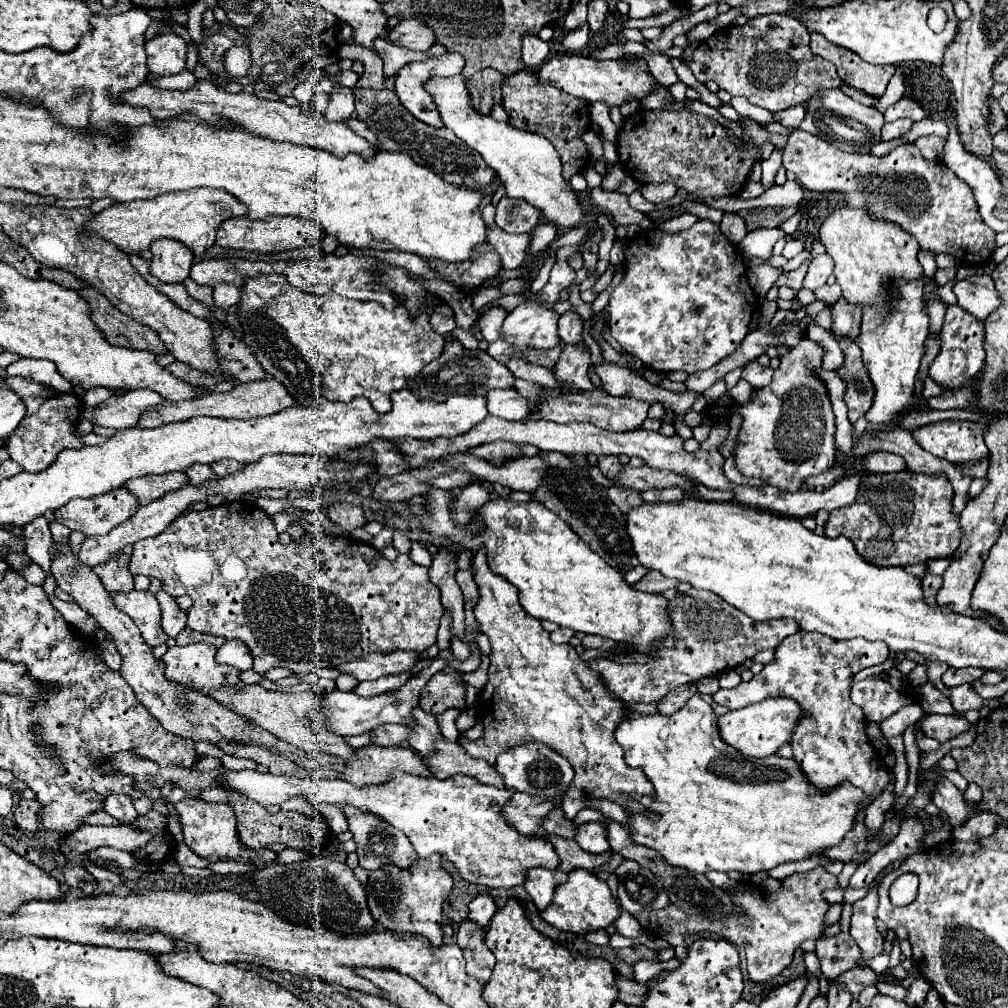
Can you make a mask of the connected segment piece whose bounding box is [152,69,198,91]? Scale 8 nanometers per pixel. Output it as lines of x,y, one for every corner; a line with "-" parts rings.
182,71
182,73
178,73
178,75
170,75
170,77
158,77
156,81
152,81
152,85
156,85
156,87
162,87
162,89
166,90
179,90
186,91
194,85
194,81
198,81
196,77
194,77
194,73
192,71

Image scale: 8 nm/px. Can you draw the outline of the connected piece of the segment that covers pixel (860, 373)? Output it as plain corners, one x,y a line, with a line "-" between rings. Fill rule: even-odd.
850,363
842,369
838,369
838,375
846,379
846,395
844,401
848,405
848,419
854,423
858,417
866,415
866,411
872,405
872,381
868,379
868,373
860,363

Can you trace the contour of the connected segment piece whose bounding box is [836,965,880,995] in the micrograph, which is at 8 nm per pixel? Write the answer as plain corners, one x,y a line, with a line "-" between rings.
860,965
860,967
854,967
852,971
840,975
836,981
838,981
838,983
844,983
850,993
858,995
858,993
862,993
868,985
876,985
880,979
876,977
876,973
874,973
868,965

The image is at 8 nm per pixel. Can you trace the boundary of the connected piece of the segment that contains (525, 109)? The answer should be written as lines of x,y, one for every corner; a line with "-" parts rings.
532,69
518,71
504,79
502,83
502,105
510,115
510,125
518,129
534,131
544,135
558,151
564,165
564,179
568,181
572,175
584,171
590,163
590,155
582,135
590,129
590,103
586,99
576,99
548,83
538,83

